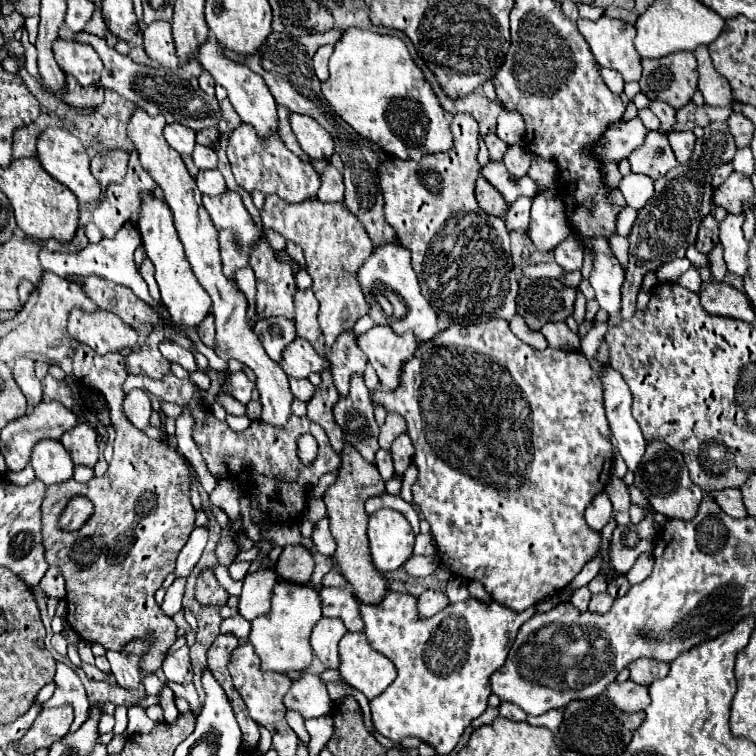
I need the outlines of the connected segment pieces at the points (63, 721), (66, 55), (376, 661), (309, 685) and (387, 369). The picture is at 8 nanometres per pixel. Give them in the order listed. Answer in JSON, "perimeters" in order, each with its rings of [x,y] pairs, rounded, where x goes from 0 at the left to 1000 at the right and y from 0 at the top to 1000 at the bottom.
{"perimeters":[[[[93,931],[79,937],[58,937],[34,974],[24,981],[24,992],[40,997],[50,989],[66,989],[71,979],[79,979],[95,960],[98,939]]],[[[74,53],[71,74],[77,87],[98,101],[108,114],[122,114],[132,108],[135,79],[119,58],[106,58],[95,53]]],[[[458,836],[450,847],[450,892],[476,913],[487,926],[505,918],[524,899],[524,881],[508,865],[497,862],[484,841]]],[[[407,889],[389,899],[386,910],[376,921],[376,931],[381,939],[397,942],[402,950],[421,950],[439,939],[439,926],[434,921],[431,905],[423,899],[423,894]]],[[[492,431],[474,444],[474,455],[511,516],[524,513],[532,481],[548,471],[553,458],[545,439],[524,444],[524,439],[511,431]]]]}

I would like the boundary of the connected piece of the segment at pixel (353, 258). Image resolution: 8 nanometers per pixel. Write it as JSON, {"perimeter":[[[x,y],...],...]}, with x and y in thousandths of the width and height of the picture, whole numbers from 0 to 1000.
{"perimeter":[[[352,259],[347,294],[402,331],[405,357],[413,365],[413,386],[423,397],[421,429],[431,455],[439,455],[439,450],[444,450],[455,434],[466,434],[471,423],[489,410],[471,370],[476,349],[492,333],[492,320],[487,312],[476,315],[476,307],[481,304],[479,296],[471,291],[471,286],[466,286],[466,280],[458,278],[455,270],[429,270],[423,265],[381,270],[368,259]]]}

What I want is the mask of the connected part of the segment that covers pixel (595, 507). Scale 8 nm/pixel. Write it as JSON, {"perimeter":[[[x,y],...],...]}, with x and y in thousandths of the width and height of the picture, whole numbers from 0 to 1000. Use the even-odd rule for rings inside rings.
{"perimeter":[[[796,651],[791,653],[783,667],[775,672],[775,693],[786,701],[786,704],[796,704],[796,698],[804,693],[804,688],[810,685],[810,667],[804,661],[804,656]]]}

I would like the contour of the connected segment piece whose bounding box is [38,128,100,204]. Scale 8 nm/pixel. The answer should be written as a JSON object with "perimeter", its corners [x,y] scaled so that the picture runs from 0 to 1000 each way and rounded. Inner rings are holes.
{"perimeter":[[[61,169],[56,180],[50,180],[50,212],[69,235],[82,241],[87,249],[93,249],[101,257],[106,270],[127,265],[127,259],[132,259],[132,246],[119,228],[119,206],[108,193],[108,188],[93,175],[79,169]]]}

